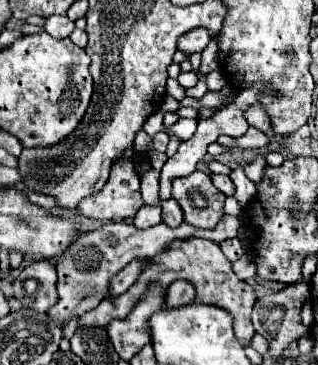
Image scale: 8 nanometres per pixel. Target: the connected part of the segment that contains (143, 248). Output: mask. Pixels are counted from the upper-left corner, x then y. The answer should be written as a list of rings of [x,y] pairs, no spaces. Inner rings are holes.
[[[223,215],[221,223],[217,223],[215,229],[199,229],[189,223],[181,223],[175,229],[165,223],[153,225],[149,229],[137,229],[127,223],[107,223],[95,231],[87,231],[87,235],[81,235],[57,261],[59,301],[57,305],[53,305],[53,309],[47,311],[47,315],[49,319],[53,319],[53,323],[65,327],[71,317],[81,317],[83,313],[95,309],[105,299],[107,295],[105,287],[109,287],[111,277],[117,275],[133,259],[141,259],[141,257],[151,259],[167,251],[173,241],[185,241],[191,237],[201,237],[213,243],[223,243],[225,239],[237,237],[237,231],[239,231],[239,219],[233,215]],[[91,289],[95,289],[93,295],[91,295]]]

